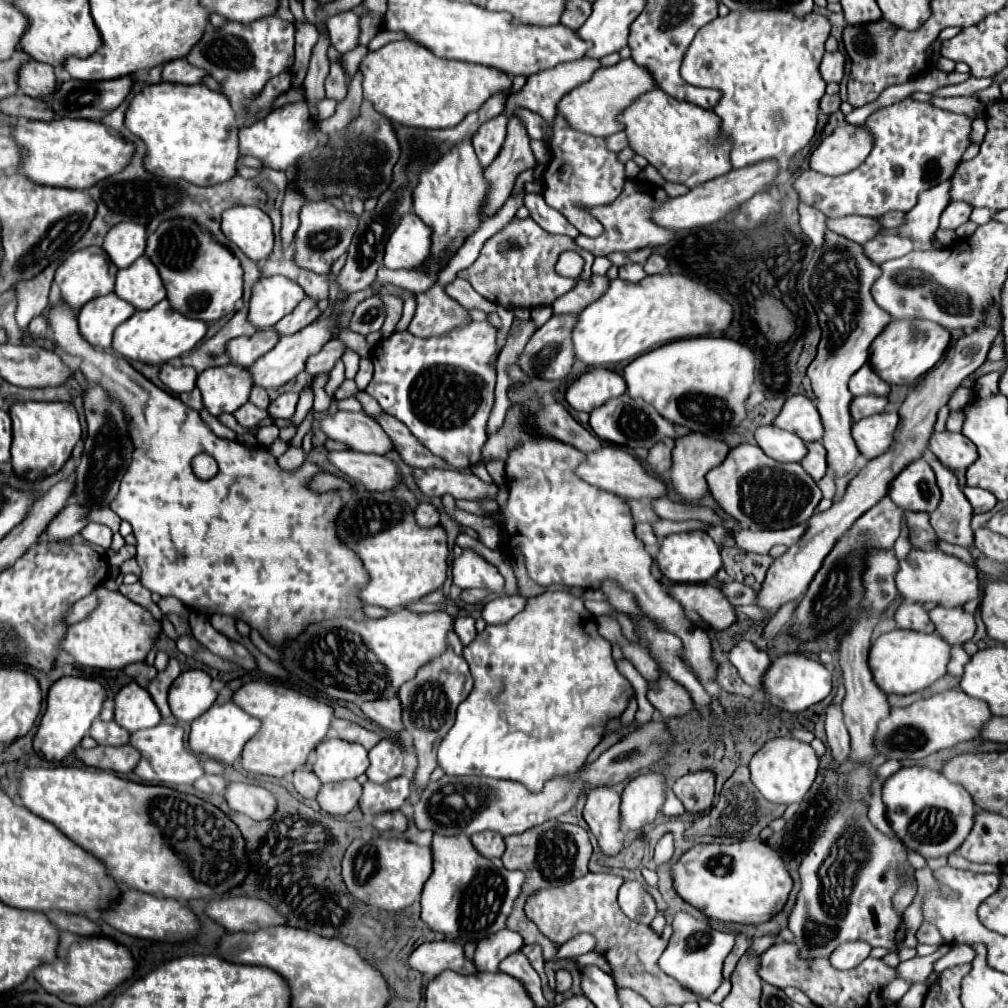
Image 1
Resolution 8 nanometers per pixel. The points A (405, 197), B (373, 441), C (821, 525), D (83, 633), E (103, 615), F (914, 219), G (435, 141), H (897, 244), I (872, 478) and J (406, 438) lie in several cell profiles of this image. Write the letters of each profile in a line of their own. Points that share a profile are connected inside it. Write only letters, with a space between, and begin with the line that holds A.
A G
B
C I
D E
F
H
J

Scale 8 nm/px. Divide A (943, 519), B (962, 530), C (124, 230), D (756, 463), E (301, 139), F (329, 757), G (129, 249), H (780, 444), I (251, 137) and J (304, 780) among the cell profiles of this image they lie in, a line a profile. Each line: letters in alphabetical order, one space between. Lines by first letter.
A B
C G
D
E I
F
H
J

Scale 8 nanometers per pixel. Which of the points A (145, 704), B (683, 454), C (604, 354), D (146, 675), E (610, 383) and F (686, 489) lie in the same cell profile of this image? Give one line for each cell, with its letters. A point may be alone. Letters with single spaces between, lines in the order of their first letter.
A
B F
C
D
E

